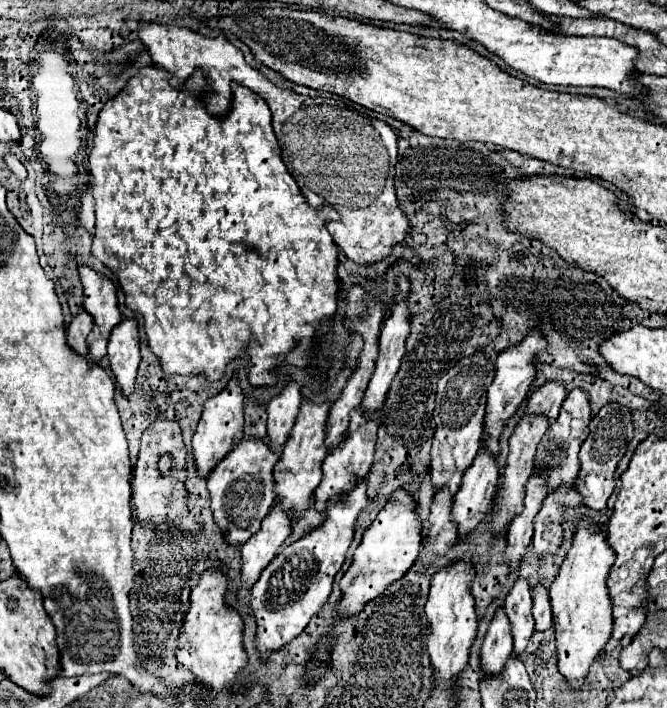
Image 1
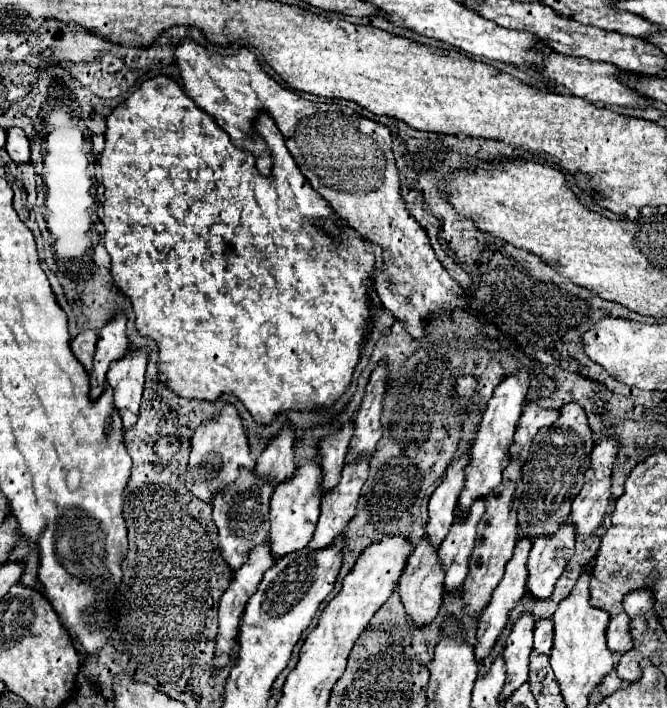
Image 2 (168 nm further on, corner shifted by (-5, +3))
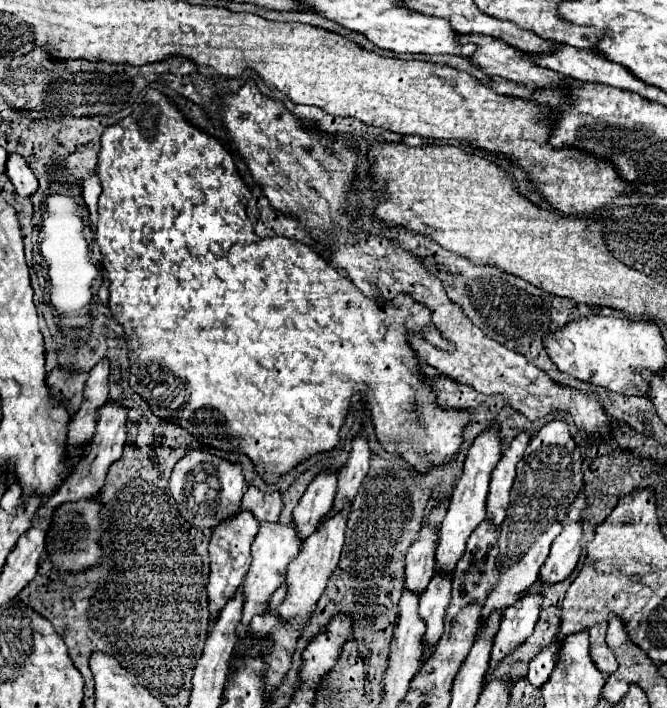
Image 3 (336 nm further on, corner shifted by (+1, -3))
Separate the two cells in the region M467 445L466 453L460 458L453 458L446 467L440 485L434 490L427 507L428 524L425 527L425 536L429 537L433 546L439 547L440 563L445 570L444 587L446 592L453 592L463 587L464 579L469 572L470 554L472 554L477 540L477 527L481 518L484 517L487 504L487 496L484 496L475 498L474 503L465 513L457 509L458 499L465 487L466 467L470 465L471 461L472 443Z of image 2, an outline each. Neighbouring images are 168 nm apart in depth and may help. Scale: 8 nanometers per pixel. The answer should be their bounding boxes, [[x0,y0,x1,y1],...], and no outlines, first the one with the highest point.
[[425,443,472,546],[439,496,487,592]]

